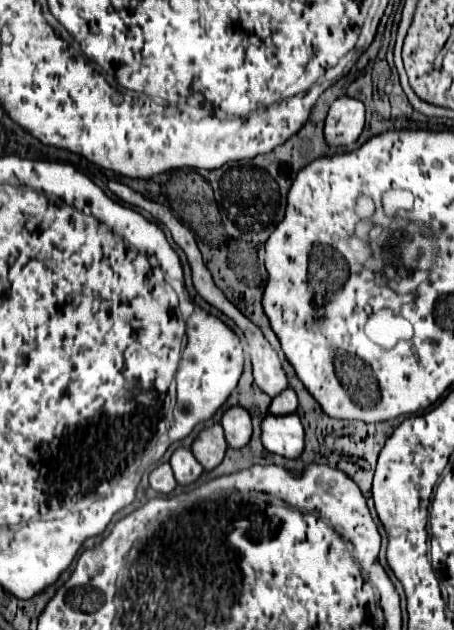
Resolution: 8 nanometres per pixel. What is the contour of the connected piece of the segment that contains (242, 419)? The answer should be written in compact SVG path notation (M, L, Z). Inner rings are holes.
M243 406L227 408L221 416L221 426L231 448L241 448L251 438L251 416Z

